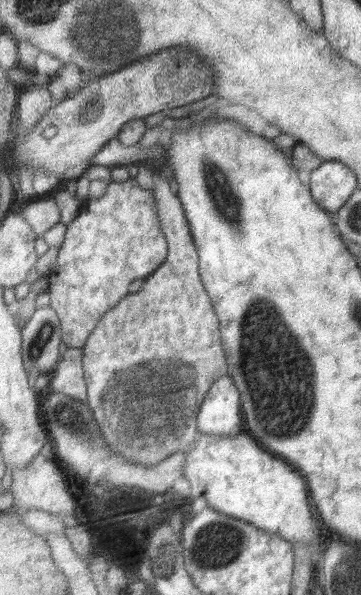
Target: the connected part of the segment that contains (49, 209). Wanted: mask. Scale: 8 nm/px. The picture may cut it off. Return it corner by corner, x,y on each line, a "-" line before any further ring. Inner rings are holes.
40,200
28,205
22,211
25,219
38,232
39,237
45,237
46,233
63,221
62,208
58,200

